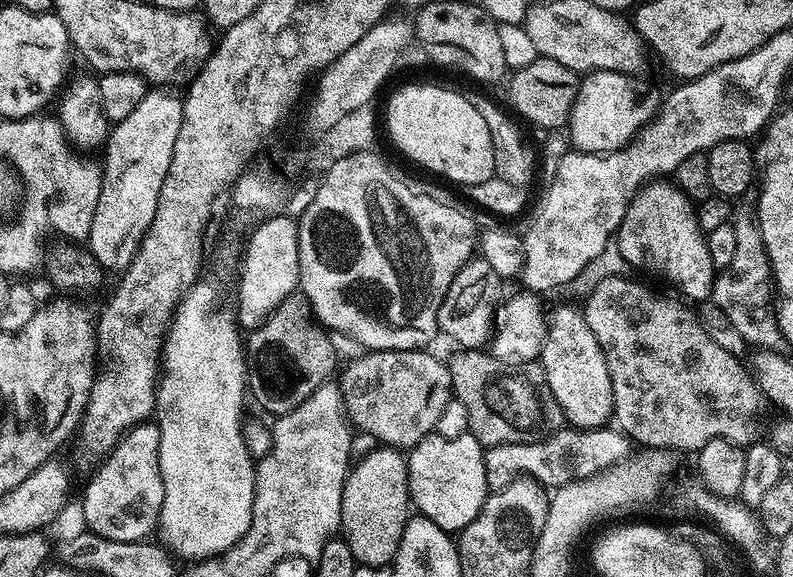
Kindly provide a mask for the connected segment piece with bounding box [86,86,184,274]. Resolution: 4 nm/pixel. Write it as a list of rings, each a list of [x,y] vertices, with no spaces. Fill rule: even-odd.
[[[164,86],[149,90],[129,116],[111,125],[102,148],[102,190],[94,206],[94,222],[90,222],[86,248],[101,269],[109,268],[115,274],[130,266],[146,230],[150,230],[154,210],[158,210],[158,194],[162,182],[166,182],[170,158],[174,158],[174,141],[182,126],[184,102],[168,90]]]

